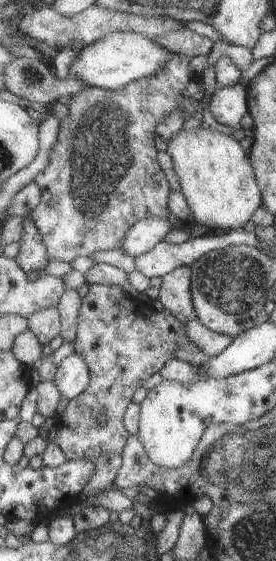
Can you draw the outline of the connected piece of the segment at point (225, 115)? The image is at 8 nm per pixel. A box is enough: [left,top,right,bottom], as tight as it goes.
[210,83,248,128]

